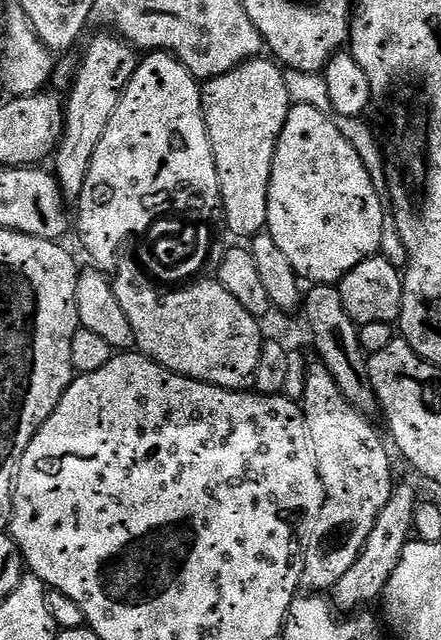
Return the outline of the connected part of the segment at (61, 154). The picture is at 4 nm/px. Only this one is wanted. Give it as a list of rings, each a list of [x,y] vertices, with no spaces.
[[[111,32],[99,33],[103,34],[88,44],[79,62],[79,71],[73,74],[71,91],[65,94],[63,137],[53,155],[53,173],[67,200],[77,200],[81,196],[93,152],[97,144],[101,144],[101,136],[105,136],[105,128],[109,128],[109,116],[117,112],[123,89],[129,84],[137,65],[137,51],[130,42]]]

